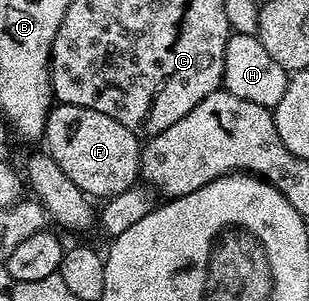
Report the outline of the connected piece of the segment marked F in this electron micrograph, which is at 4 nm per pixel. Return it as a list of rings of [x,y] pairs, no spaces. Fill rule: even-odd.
[[[57,104],[48,115],[48,122],[44,128],[44,137],[48,145],[47,152],[78,183],[78,187],[83,193],[88,194],[89,198],[107,199],[126,191],[131,185],[137,184],[140,177],[140,151],[141,142],[135,133],[132,133],[118,119],[110,119],[110,115],[102,115],[102,111],[90,111],[90,107],[74,107],[73,105]]]

